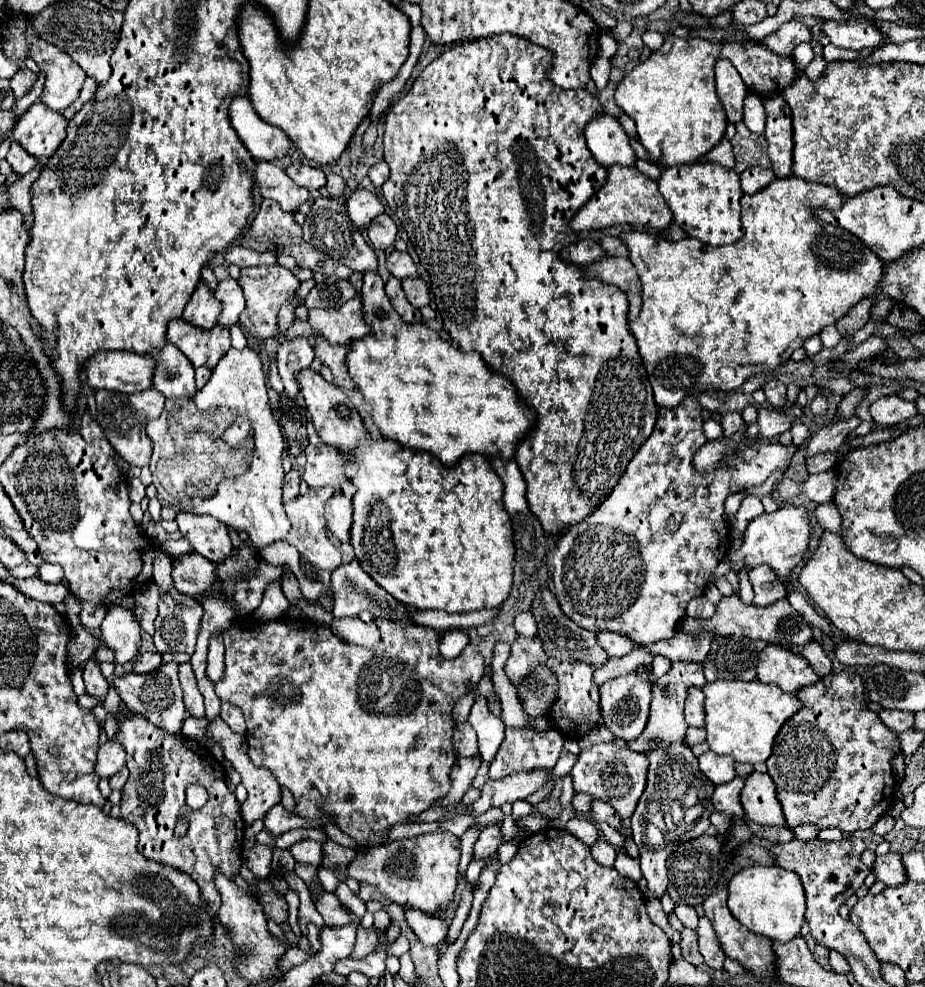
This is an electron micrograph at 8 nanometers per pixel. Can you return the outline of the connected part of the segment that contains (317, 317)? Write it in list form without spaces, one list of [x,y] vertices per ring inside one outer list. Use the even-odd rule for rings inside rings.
[[[360,294],[338,310],[310,310],[308,320],[312,324],[312,330],[320,332],[320,336],[330,344],[346,346],[370,332],[370,326],[364,320]]]

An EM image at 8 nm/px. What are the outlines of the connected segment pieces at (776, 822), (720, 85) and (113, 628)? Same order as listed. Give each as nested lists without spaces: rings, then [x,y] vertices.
[[[752,772],[742,788],[742,806],[746,818],[766,826],[786,826],[782,816],[782,804],[778,804],[774,782],[768,774]]]
[[[728,60],[716,62],[716,88],[718,98],[726,110],[728,122],[738,124],[742,120],[742,102],[748,96],[748,92],[740,74]]]
[[[112,606],[102,622],[102,634],[98,638],[98,646],[104,644],[114,652],[118,664],[126,664],[138,654],[140,634],[142,630],[134,614]]]

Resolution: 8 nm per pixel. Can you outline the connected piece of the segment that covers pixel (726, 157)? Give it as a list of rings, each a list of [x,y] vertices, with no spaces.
[[[724,136],[706,156],[704,156],[706,162],[716,162],[720,166],[726,166],[726,168],[734,168],[734,154],[732,154],[732,144],[728,142],[728,138]]]

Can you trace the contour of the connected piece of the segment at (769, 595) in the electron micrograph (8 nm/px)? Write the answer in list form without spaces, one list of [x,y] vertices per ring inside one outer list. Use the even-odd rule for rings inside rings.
[[[756,566],[748,572],[752,590],[754,590],[754,604],[758,606],[770,606],[776,600],[786,596],[784,584],[778,582],[776,574],[770,566]]]

